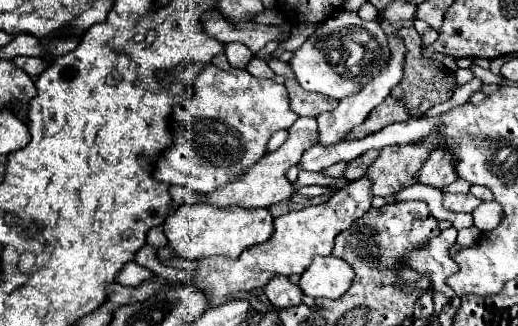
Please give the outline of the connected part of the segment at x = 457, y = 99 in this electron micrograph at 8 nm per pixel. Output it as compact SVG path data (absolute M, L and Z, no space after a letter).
M473 78L473 80L467 84L457 88L455 92L453 92L451 100L447 100L447 102L443 102L443 104L437 104L435 108L429 108L427 112L423 112L423 116L439 116L439 114L443 114L443 112L447 112L447 110L451 110L451 108L455 108L455 106L459 106L459 104L465 104L465 102L471 98L471 94L480 90L482 85L481 80Z

